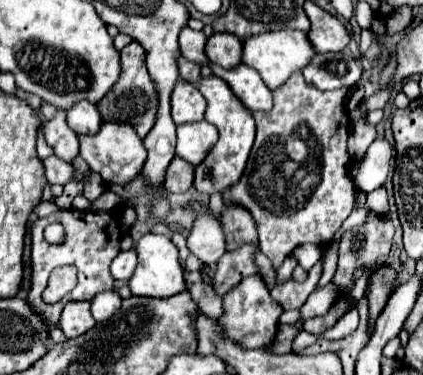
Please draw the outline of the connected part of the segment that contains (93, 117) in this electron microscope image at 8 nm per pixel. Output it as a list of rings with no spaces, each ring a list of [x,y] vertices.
[[[80,101],[80,103],[74,103],[68,111],[66,111],[66,121],[68,121],[68,127],[76,133],[88,133],[88,135],[94,135],[94,131],[98,131],[100,123],[102,123],[102,117],[96,109],[96,105],[92,103],[86,103],[86,101]]]

